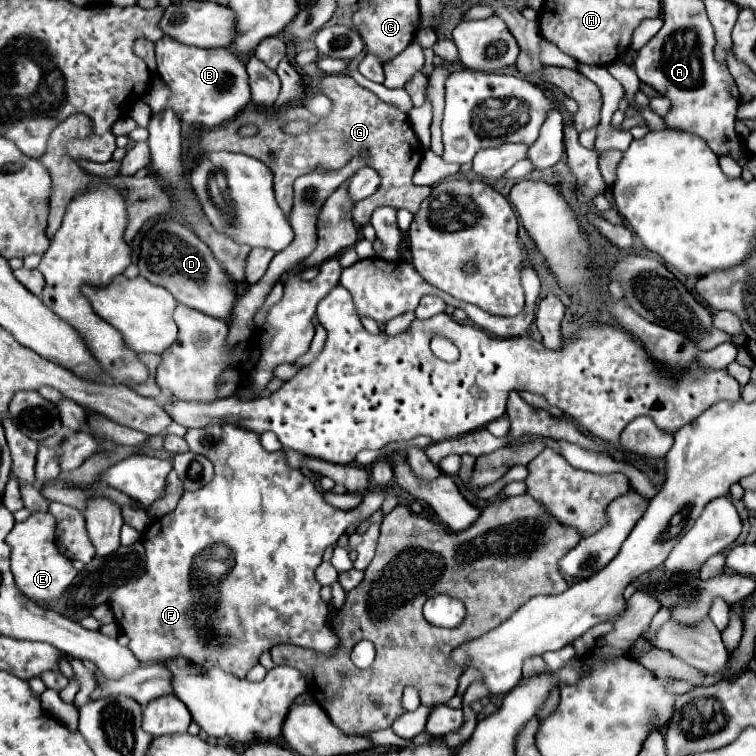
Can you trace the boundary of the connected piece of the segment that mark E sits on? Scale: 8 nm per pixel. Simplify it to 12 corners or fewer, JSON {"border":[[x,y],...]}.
{"border":[[33,512],[7,536],[17,588],[55,600],[77,576],[55,520]]}

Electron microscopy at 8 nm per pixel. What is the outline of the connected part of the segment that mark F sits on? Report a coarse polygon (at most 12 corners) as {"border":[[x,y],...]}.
{"border":[[187,430],[215,476],[109,598],[139,662],[245,678],[337,636],[313,572],[381,508],[285,450]]}

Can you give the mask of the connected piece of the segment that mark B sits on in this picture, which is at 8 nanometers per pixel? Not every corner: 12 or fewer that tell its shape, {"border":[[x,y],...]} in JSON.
{"border":[[163,36],[157,72],[183,122],[213,128],[251,102],[245,62]]}

